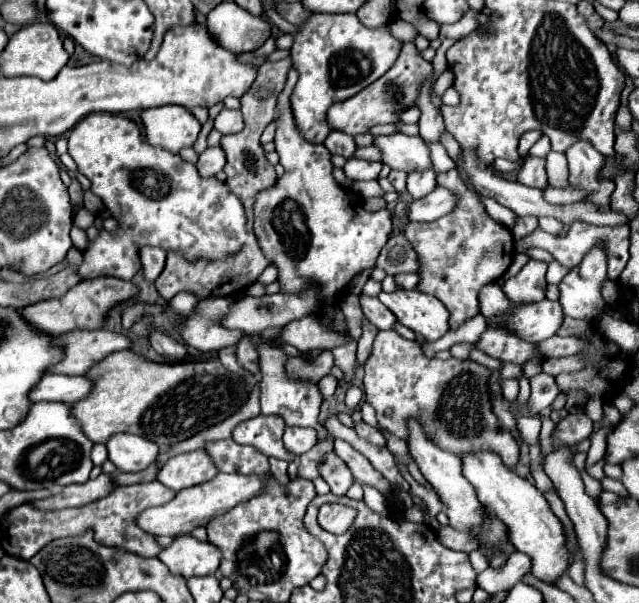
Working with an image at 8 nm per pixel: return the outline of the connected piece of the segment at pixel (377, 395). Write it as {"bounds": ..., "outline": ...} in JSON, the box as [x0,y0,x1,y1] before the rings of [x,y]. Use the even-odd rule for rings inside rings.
{"bounds":[365,331,519,469],"outline":[[[379,331],[365,363],[365,399],[375,407],[379,427],[397,439],[409,439],[409,419],[415,419],[425,435],[453,455],[467,455],[475,451],[495,451],[505,467],[515,469],[519,463],[519,443],[509,431],[499,427],[493,413],[489,393],[491,369],[471,359],[431,359],[425,357],[417,341],[407,341],[391,331]]]}

